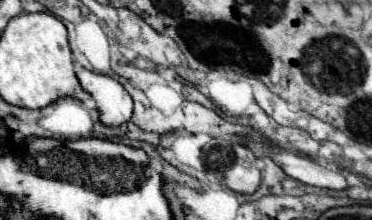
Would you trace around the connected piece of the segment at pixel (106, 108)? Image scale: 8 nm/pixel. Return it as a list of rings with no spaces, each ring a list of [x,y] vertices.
[[[78,62],[74,64],[74,70],[82,88],[90,92],[92,98],[98,102],[102,124],[120,126],[132,118],[132,98],[116,78],[90,72]]]

